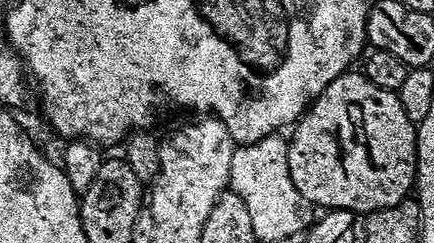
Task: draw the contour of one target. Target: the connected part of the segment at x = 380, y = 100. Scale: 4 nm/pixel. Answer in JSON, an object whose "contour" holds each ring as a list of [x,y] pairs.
{"contour":[[[351,74],[338,75],[294,124],[287,145],[289,177],[293,177],[297,193],[301,193],[301,197],[305,197],[316,208],[370,213],[397,205],[400,199],[408,198],[410,191],[407,190],[416,186],[417,127],[411,122],[409,113],[404,112],[405,105],[399,104],[398,94],[375,87],[373,81],[358,74]]]}

